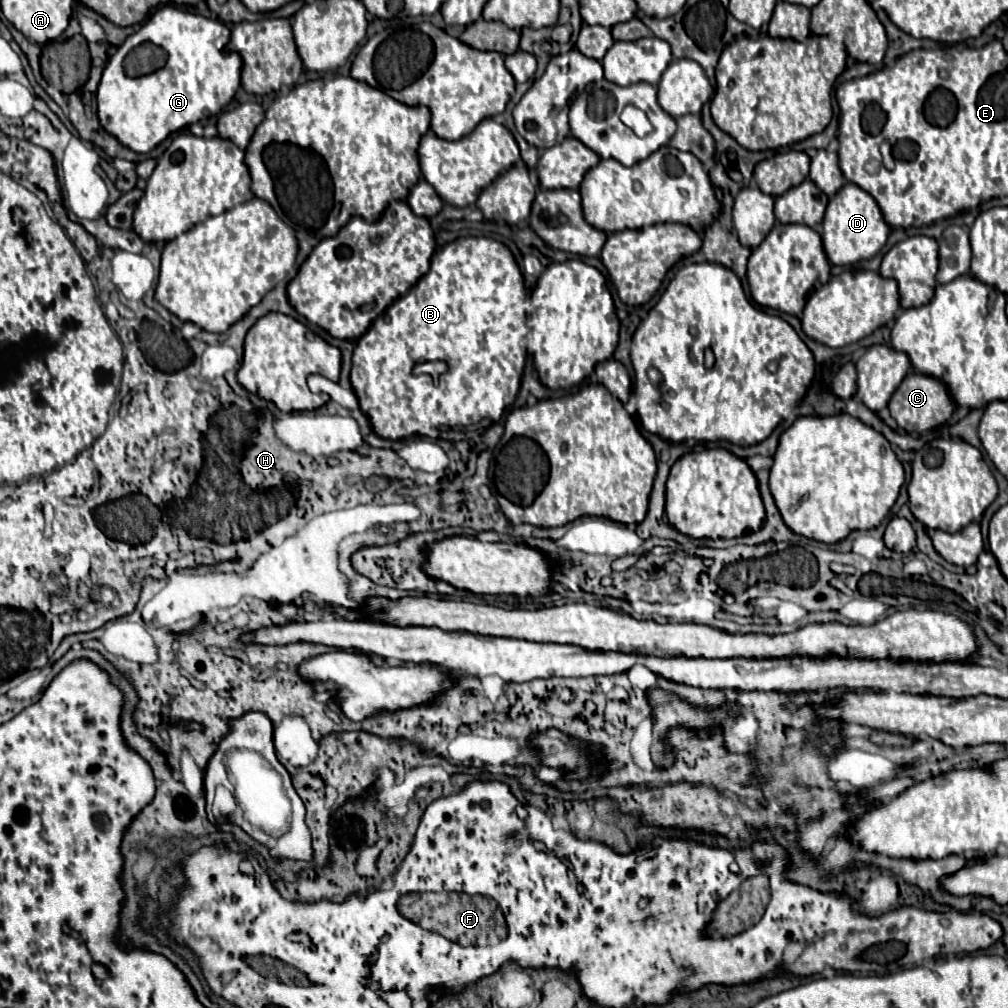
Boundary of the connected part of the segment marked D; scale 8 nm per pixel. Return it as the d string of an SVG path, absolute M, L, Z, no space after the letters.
M843 185L835 197L829 199L823 217L823 249L833 265L851 265L863 259L871 259L887 243L889 225L885 223L875 199L857 185Z

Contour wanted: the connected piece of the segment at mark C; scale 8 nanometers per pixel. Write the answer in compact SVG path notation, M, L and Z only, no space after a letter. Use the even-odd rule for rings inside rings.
M911 371L903 381L901 385L895 389L891 401L889 401L889 411L891 411L891 417L897 421L897 425L901 429L905 429L907 433L915 431L915 433L923 433L923 431L929 431L937 425L943 425L949 421L951 413L955 409L955 403L949 395L949 391L945 389L945 385L933 377L927 377L927 375L921 375L921 373L915 373Z

